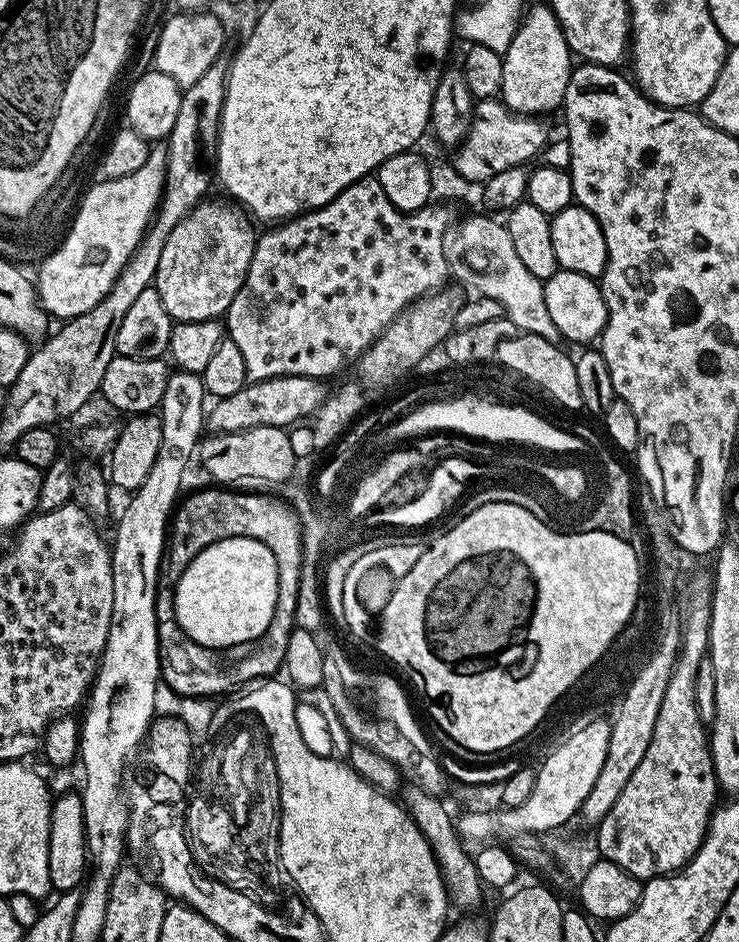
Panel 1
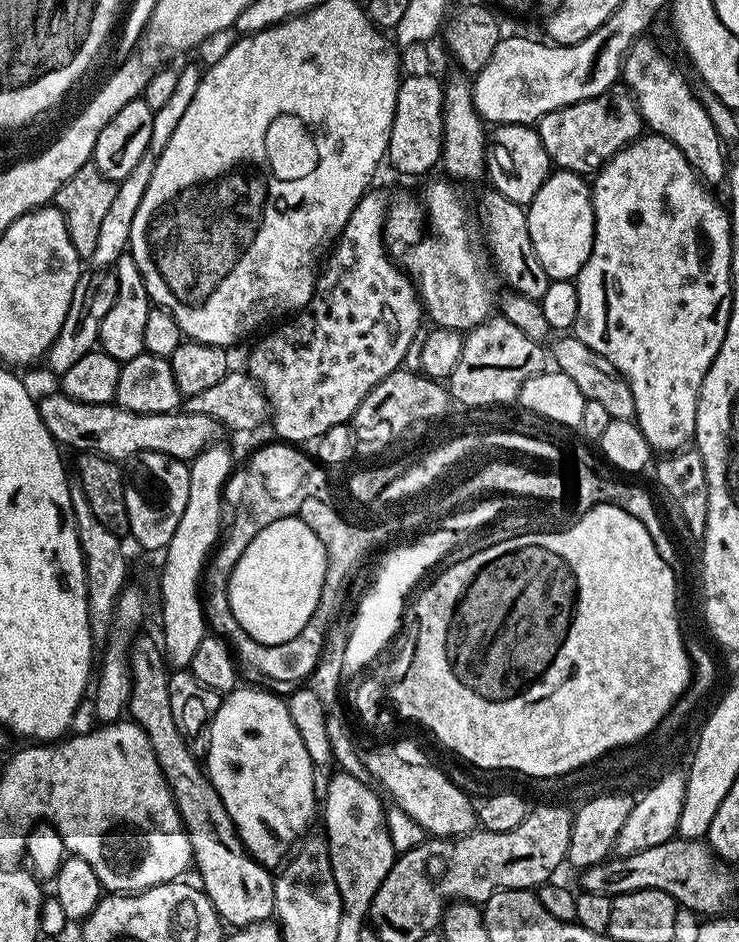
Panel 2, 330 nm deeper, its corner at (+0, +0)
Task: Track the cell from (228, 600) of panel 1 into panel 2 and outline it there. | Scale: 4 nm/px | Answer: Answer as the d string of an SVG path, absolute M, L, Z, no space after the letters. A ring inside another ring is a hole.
M299 515L287 516L278 522L270 522L254 536L245 552L238 559L228 582L229 606L237 619L238 626L246 630L249 638L260 646L290 643L310 621L319 604L320 595L326 582L326 562L328 555L318 542L308 520L300 520Z

